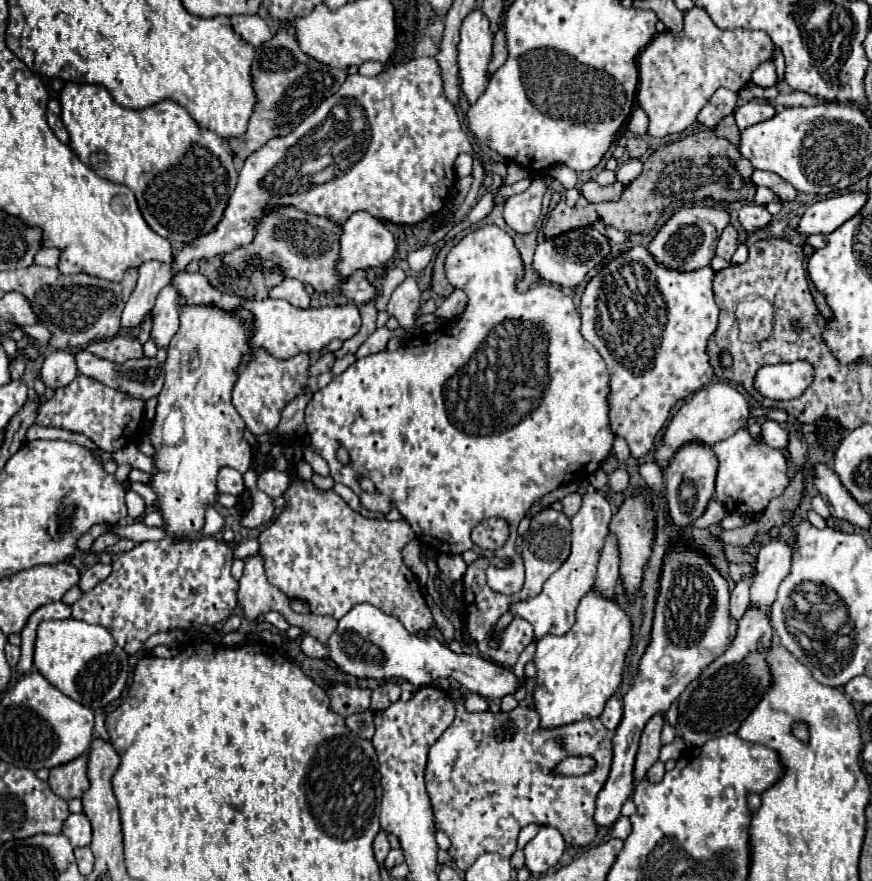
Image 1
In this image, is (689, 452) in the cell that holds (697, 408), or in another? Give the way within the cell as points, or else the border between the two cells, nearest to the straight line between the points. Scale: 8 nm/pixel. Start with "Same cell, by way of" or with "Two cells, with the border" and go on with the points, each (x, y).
Two cells, with the border (663, 467), (670, 464), (672, 457), (684, 443), (699, 441), (712, 446)

